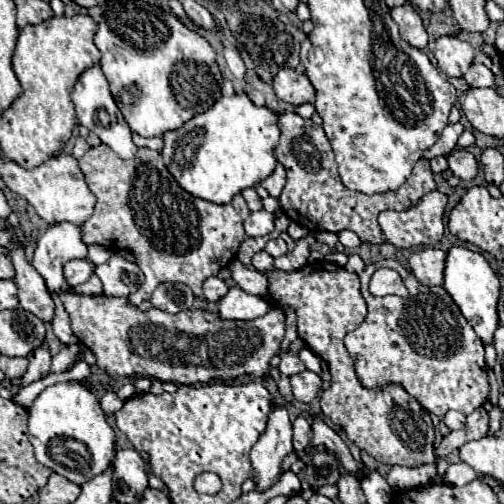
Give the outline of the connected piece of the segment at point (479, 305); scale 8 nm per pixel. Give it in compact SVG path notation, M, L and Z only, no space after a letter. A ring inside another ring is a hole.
M452 246L446 258L446 270L444 270L444 288L464 314L464 318L470 322L474 332L482 338L484 344L494 342L494 332L500 326L498 324L498 296L500 296L500 282L496 274L492 272L490 264L484 260L480 252L474 252L466 246Z

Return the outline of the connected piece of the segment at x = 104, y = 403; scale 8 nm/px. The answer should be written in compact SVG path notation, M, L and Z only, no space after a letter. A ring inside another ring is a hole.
M106 392L102 398L100 398L100 406L102 406L102 410L104 410L104 414L106 416L112 416L116 410L120 410L122 408L122 400L118 398L118 394L116 392Z

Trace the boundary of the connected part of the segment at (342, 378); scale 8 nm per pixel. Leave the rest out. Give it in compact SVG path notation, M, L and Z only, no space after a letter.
M326 260L310 262L294 272L272 270L264 276L268 280L266 298L280 308L292 308L296 312L296 330L300 340L306 342L310 350L328 364L332 386L320 396L322 414L340 426L350 442L382 464L418 466L434 462L434 426L424 408L420 416L420 402L412 398L400 384L390 382L384 388L370 390L364 388L356 376L354 360L344 346L344 336L356 330L366 318L366 302L360 294L358 276Z

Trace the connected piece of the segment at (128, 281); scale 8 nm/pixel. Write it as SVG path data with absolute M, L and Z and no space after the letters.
M112 256L106 264L96 266L94 272L102 280L106 296L128 296L144 282L142 270L120 256Z

